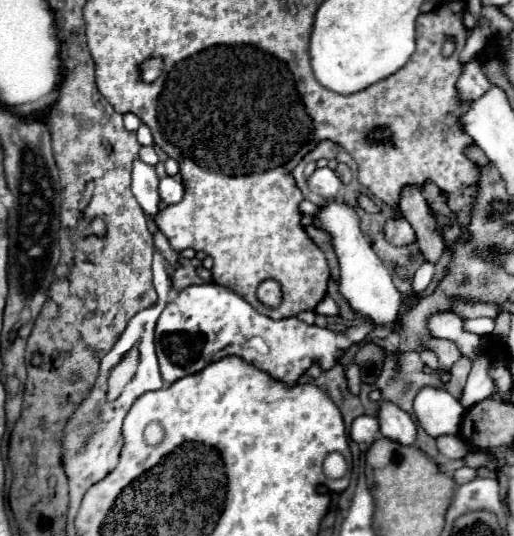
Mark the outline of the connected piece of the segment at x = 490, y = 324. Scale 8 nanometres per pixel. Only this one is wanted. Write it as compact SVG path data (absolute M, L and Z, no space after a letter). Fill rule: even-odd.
M487 317L463 319L463 329L469 331L469 333L475 333L475 335L491 335L493 327L495 327L495 321L487 319Z

